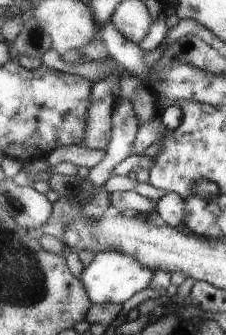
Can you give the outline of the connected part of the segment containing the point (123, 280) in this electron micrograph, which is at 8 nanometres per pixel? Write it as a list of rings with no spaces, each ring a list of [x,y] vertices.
[[[106,250],[98,252],[94,260],[83,269],[83,286],[87,287],[88,295],[93,303],[124,303],[132,295],[146,289],[152,281],[152,268],[141,264],[132,255],[118,251]]]

